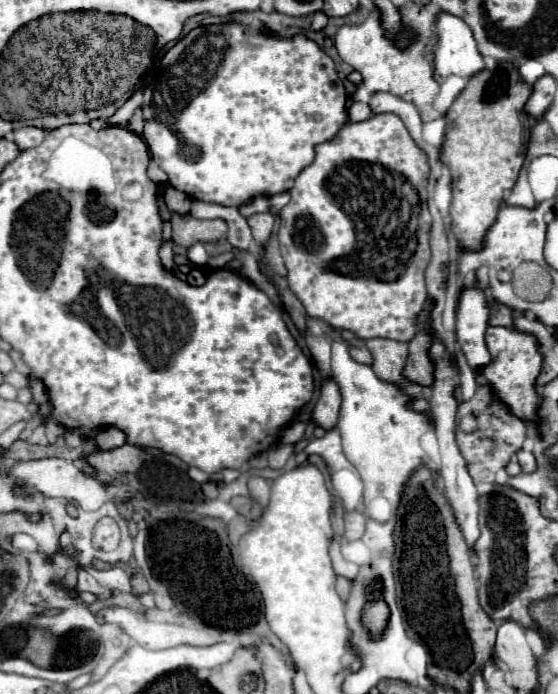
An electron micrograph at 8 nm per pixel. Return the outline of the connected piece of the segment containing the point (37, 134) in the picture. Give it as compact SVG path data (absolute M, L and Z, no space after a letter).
M22 127L22 129L16 129L10 135L10 139L18 145L20 151L24 151L24 149L30 149L30 147L38 147L42 143L44 135L46 135L46 131L42 131L38 127Z

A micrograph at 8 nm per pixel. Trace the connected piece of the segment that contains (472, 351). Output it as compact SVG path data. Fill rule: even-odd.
M478 285L472 289L464 289L456 311L456 341L474 371L480 371L492 361L484 343L486 327L488 305L484 299L484 291Z

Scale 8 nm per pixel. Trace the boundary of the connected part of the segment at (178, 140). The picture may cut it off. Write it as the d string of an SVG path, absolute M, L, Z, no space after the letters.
M226 23L226 25L208 25L208 27L196 27L192 29L184 39L180 39L172 49L166 51L162 59L162 71L158 77L158 83L144 91L144 133L152 159L160 165L160 169L168 175L168 183L186 193L192 199L206 201L206 203L220 203L220 205L242 205L250 201L256 195L272 197L276 193L282 193L286 189L292 189L294 179L300 175L300 169L306 169L314 161L314 147L318 143L330 141L342 125L348 121L346 113L346 91L344 85L334 69L334 61L310 39L304 35L296 35L292 39L282 39L276 35L264 35L264 33L252 33L246 27L238 23Z

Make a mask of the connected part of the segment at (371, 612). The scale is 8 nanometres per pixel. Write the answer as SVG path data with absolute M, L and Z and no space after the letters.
M376 597L364 605L360 619L362 619L362 625L370 631L370 637L378 639L382 635L382 631L386 629L388 617L390 617L390 609L388 609L386 601Z

